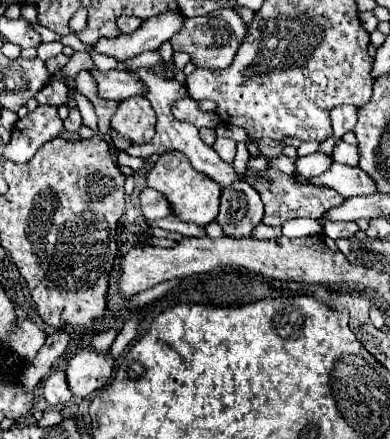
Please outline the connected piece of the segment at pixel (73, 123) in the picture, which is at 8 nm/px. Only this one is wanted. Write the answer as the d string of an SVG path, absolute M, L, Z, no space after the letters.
M70 109L70 115L68 115L68 119L64 121L64 129L70 131L70 133L76 133L80 127L82 127L80 111L78 111L78 109Z

